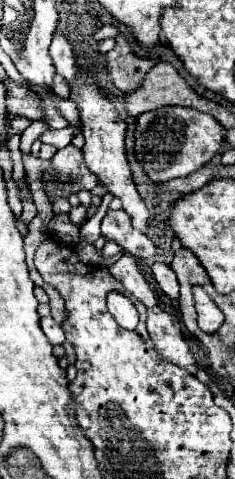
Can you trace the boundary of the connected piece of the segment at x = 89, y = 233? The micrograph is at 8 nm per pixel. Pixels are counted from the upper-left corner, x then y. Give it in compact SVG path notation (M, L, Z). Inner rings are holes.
M106 193L102 197L102 202L97 208L96 212L88 219L88 221L80 227L80 238L87 243L94 244L95 241L101 237L100 224L107 213L111 201L114 199L113 195Z

